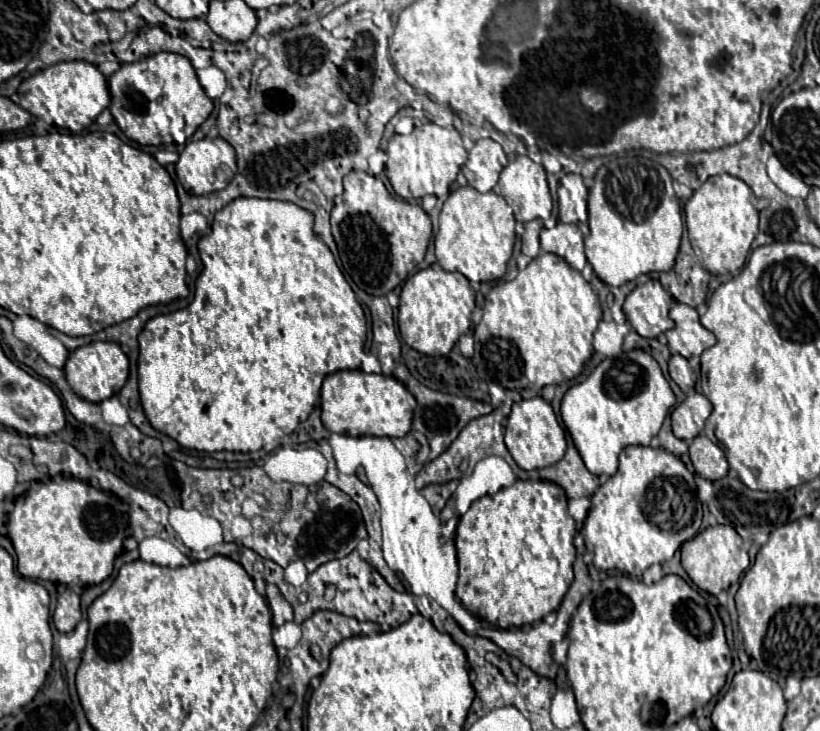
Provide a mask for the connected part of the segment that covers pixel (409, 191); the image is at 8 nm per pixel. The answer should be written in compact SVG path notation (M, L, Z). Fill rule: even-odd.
M423 123L409 135L393 135L387 147L385 171L393 191L403 199L421 199L425 195L443 197L449 193L461 165L467 159L461 135L453 127L439 127L435 123Z

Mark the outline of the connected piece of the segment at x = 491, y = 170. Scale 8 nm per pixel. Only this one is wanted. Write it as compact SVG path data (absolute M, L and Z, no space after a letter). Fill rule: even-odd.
M479 139L475 147L469 151L469 159L465 163L465 169L473 173L471 187L475 187L481 193L491 191L497 181L503 165L499 163L499 153L501 145L495 143L493 139Z

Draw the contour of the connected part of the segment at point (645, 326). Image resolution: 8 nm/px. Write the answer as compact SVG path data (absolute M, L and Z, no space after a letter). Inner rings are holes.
M649 279L627 295L623 313L641 337L651 339L673 329L673 321L669 319L673 303L675 299L663 289L663 285L657 279Z

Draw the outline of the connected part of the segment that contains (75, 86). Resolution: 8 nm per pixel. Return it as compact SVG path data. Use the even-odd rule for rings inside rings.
M63 61L45 67L43 71L25 79L17 95L19 105L27 109L32 116L61 129L69 129L73 133L79 133L89 127L97 119L97 115L111 103L111 93L105 75L97 69L97 65L89 61Z

